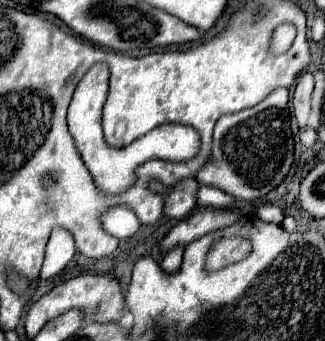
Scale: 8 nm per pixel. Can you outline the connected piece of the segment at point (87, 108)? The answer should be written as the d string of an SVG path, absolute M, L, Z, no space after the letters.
M99 63L89 69L84 77L79 81L73 101L69 105L69 115L67 115L67 123L69 123L69 131L75 139L75 145L85 161L85 165L89 167L91 175L95 177L95 183L105 189L105 193L121 193L127 187L133 185L135 181L135 169L149 161L149 159L162 159L165 161L189 161L197 155L199 151L199 133L189 127L189 125L166 124L156 127L143 135L139 141L135 141L129 147L123 149L115 149L109 147L103 139L101 133L101 111L105 105L105 97L109 91L109 67Z

